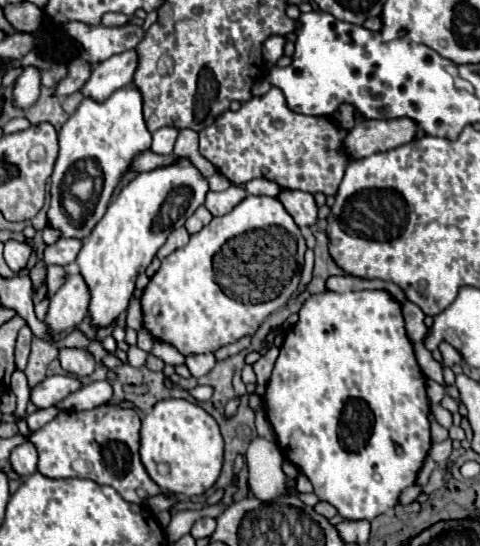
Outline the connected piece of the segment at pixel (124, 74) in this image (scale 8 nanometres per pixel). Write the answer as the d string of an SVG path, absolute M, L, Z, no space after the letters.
M125 50L121 54L115 54L93 68L89 82L81 88L85 96L97 98L107 98L113 94L113 90L119 90L121 86L129 86L133 82L133 74L139 66L139 56L135 50Z

